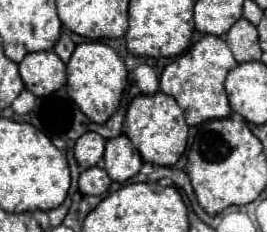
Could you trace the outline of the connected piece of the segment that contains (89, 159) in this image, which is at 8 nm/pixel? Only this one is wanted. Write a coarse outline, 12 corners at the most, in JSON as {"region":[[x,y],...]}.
{"region":[[88,131],[74,145],[80,169],[98,165],[106,139]]}

